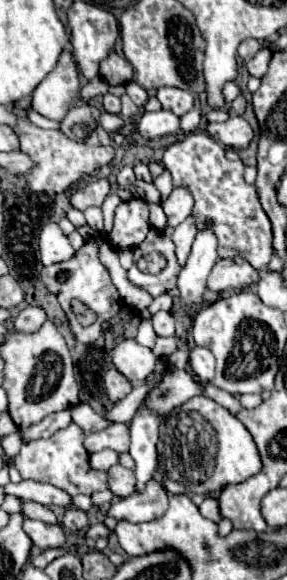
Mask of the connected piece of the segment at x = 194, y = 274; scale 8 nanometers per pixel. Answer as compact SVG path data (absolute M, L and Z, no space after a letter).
M205 228L203 232L197 232L189 260L177 280L181 312L189 314L201 302L201 296L207 288L205 286L207 276L215 266L215 262L217 262L217 240L215 234L209 228Z

